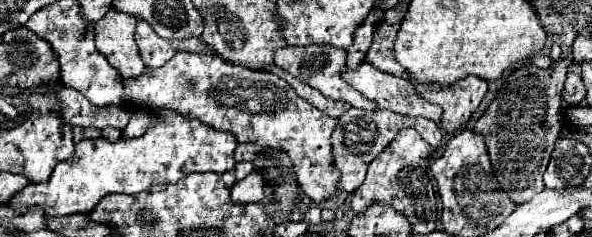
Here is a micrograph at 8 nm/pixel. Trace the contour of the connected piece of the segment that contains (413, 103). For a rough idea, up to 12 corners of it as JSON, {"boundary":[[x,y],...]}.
{"boundary":[[366,61],[344,81],[378,109],[440,123],[414,85]]}

